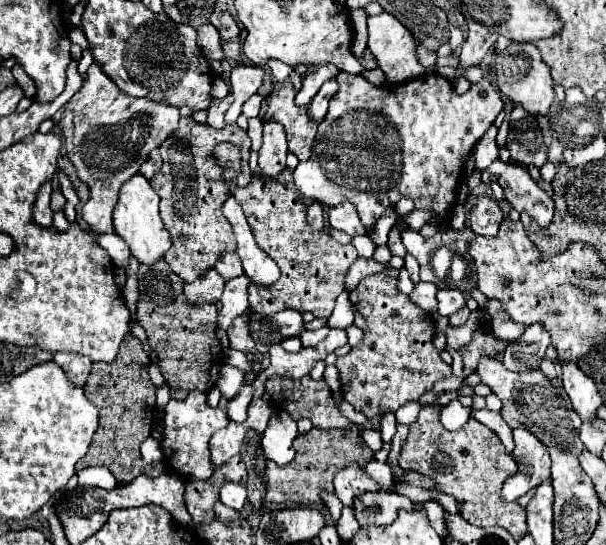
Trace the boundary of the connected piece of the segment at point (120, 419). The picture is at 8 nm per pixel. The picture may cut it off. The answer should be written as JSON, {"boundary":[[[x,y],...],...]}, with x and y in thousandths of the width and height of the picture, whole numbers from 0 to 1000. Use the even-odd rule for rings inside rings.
{"boundary":[[[208,615],[191,659],[185,666],[152,666],[149,692],[139,706],[139,721],[145,736],[152,736],[165,754],[165,783],[149,813],[145,831],[125,861],[142,861],[155,853],[175,857],[195,883],[195,890],[211,890],[231,868],[251,872],[248,857],[234,846],[231,817],[251,794],[254,776],[254,747],[257,747],[257,710],[244,692],[248,655],[234,640],[231,622]],[[231,794],[231,798],[228,798]]]}

